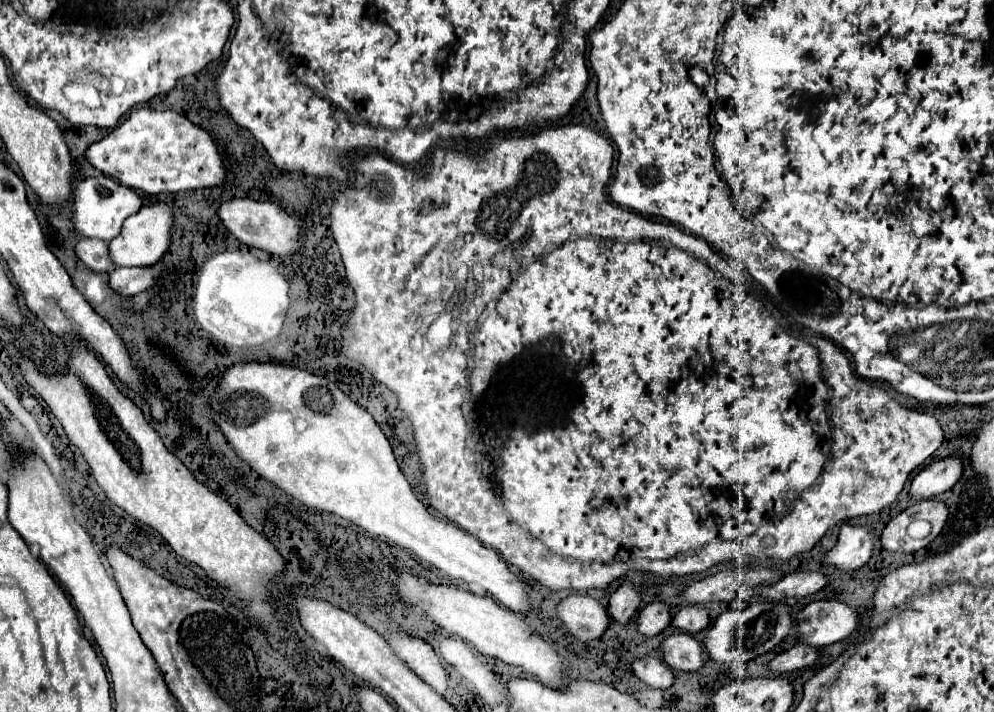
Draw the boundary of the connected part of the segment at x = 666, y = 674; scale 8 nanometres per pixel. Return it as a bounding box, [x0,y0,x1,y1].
[633,657,675,691]

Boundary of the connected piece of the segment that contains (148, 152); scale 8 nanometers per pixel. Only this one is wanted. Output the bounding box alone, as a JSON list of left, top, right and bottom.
[85,109,225,195]

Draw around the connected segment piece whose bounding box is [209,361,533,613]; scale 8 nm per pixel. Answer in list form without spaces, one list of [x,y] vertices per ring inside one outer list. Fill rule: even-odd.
[[[235,363],[223,371],[209,407],[211,419],[221,427],[237,457],[245,461],[257,475],[283,489],[305,507],[343,517],[363,527],[371,535],[389,541],[391,545],[409,549],[421,561],[431,563],[451,579],[463,579],[467,583],[481,585],[487,595],[511,611],[533,611],[529,597],[523,591],[523,581],[511,573],[509,565],[491,547],[485,547],[477,537],[465,533],[457,525],[435,519],[427,507],[421,505],[421,501],[413,495],[405,475],[401,473],[393,449],[375,419],[357,403],[353,403],[329,379],[277,363]]]

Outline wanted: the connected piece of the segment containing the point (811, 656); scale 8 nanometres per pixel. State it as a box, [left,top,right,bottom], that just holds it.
[769,645,819,675]

